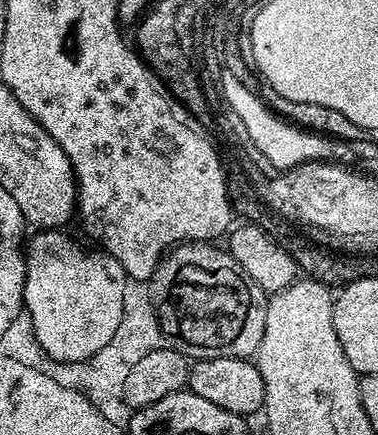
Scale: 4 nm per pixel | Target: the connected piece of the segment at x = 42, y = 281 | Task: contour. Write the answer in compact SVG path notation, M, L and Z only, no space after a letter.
M41 229L24 248L25 306L41 349L55 362L89 360L115 334L123 318L127 276L104 250L84 251L61 229Z

